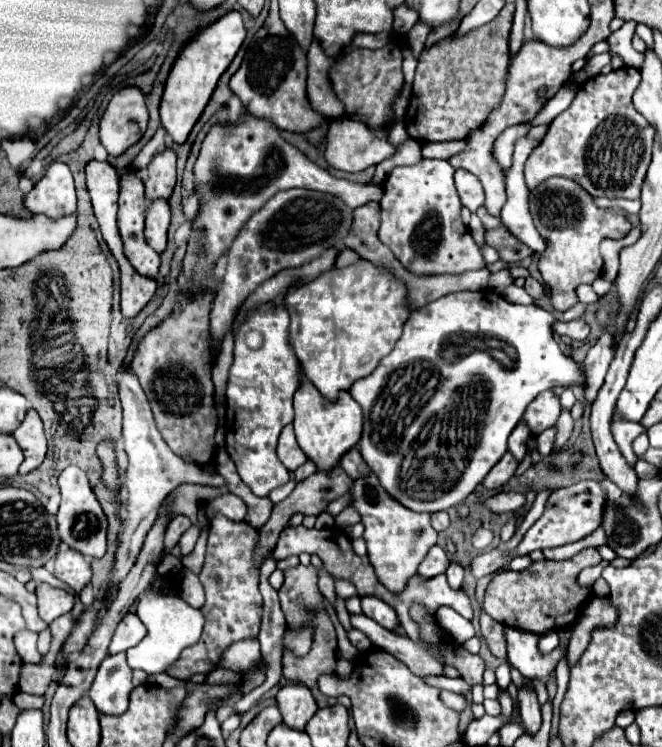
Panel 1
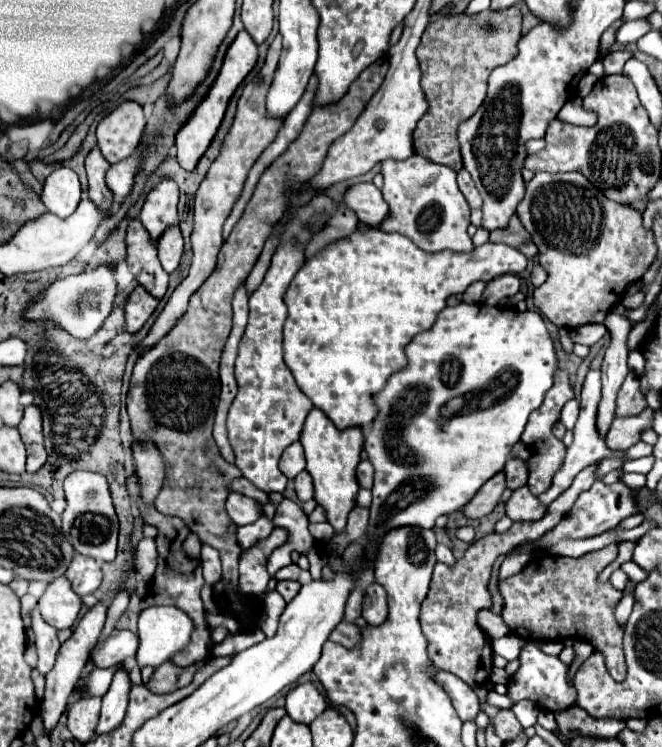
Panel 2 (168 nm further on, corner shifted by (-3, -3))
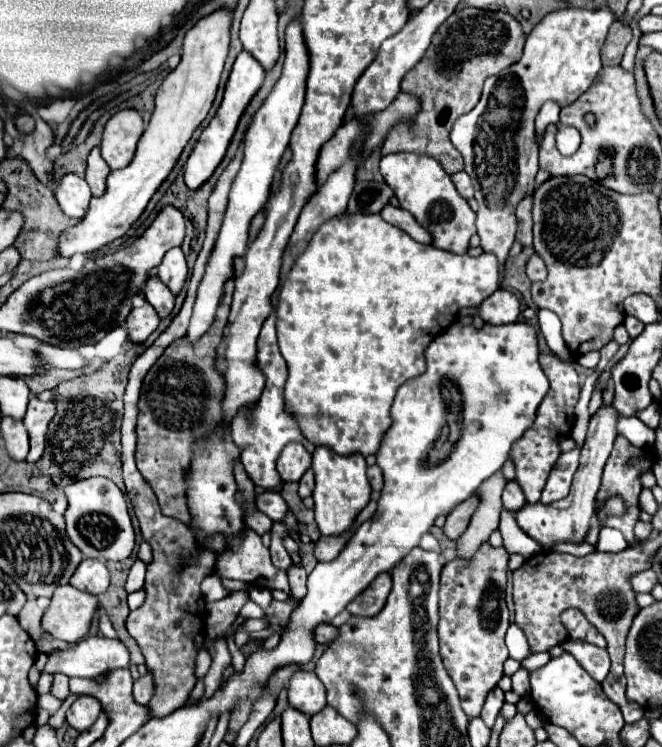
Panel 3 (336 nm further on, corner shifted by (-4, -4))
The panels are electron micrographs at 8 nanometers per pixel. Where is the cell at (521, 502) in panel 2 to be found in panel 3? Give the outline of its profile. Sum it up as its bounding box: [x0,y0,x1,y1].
[514,406,618,546]

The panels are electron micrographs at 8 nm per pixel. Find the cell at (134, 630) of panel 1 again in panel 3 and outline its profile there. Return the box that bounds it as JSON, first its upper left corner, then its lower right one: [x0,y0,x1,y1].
[44,636,130,678]

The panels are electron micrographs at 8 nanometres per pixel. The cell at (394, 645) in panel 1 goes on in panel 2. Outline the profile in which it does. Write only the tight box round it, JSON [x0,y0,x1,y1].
[435,671,479,723]

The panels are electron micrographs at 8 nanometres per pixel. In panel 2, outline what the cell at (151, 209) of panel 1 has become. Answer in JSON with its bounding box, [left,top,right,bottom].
[157,227,183,273]

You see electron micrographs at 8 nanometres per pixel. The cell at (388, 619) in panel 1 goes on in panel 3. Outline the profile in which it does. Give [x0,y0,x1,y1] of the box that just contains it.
[346,572,392,616]

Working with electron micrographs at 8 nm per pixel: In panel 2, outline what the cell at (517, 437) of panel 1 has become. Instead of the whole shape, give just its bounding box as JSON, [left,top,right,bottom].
[503,457,527,491]

